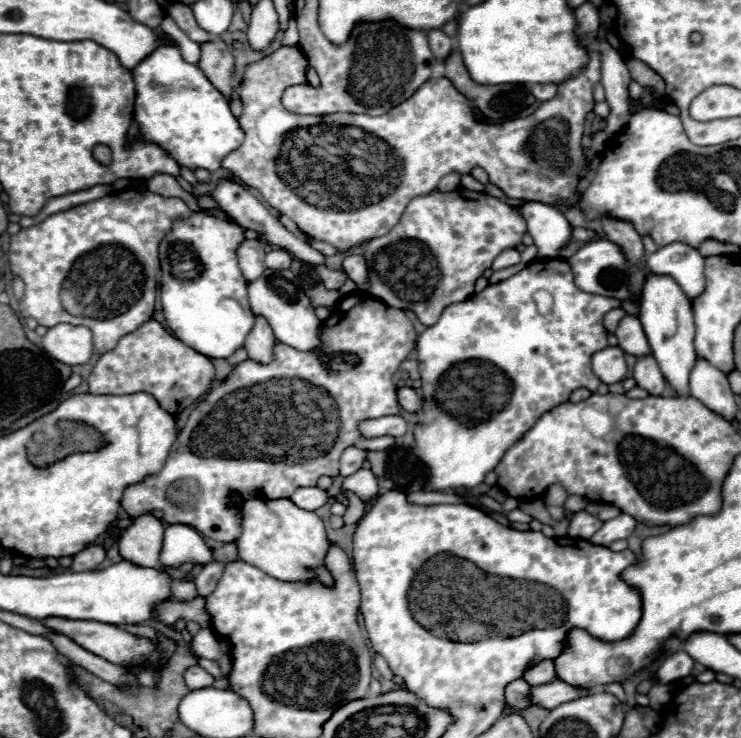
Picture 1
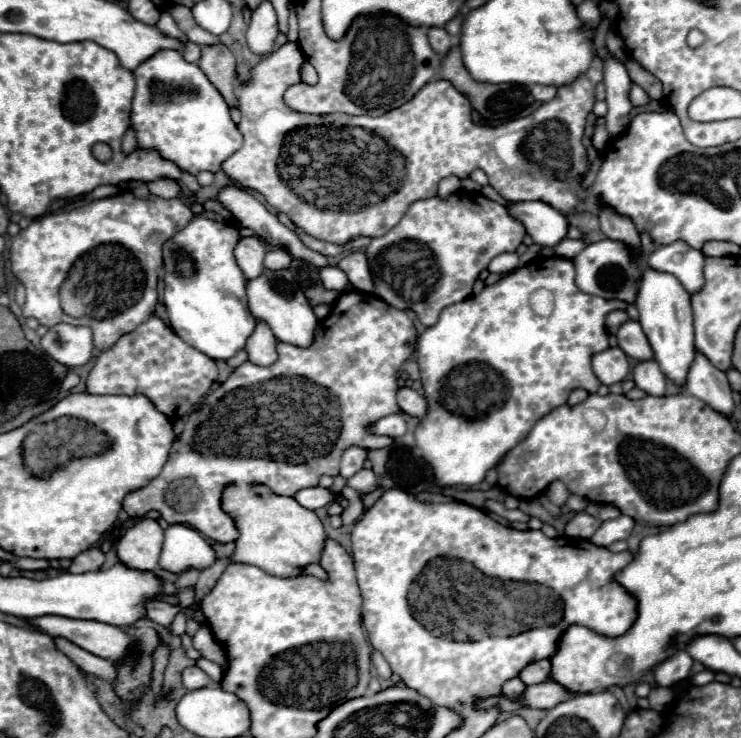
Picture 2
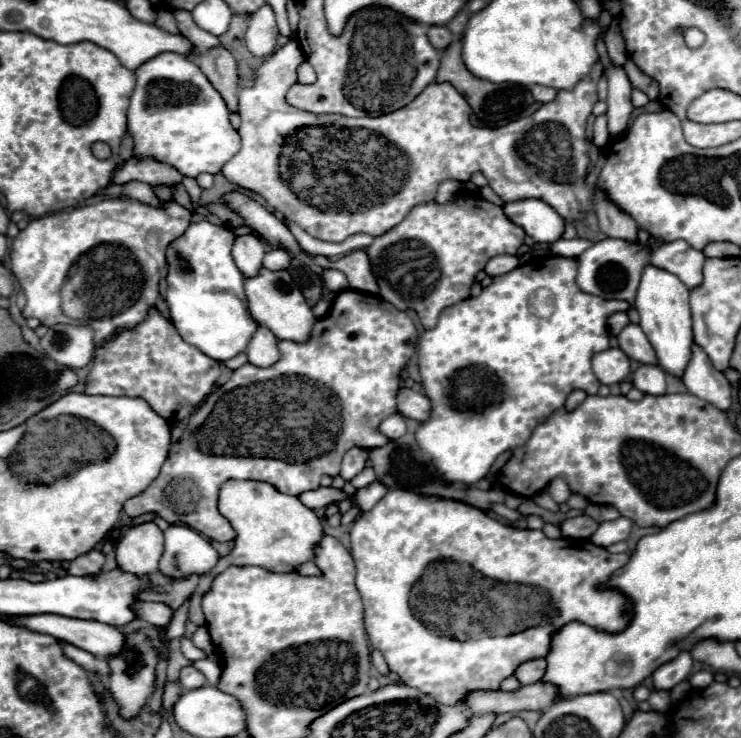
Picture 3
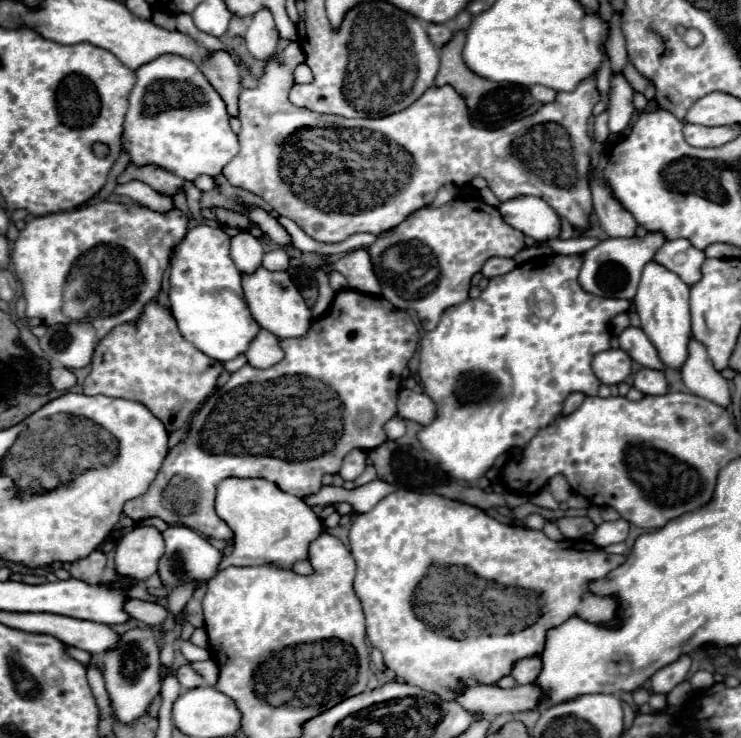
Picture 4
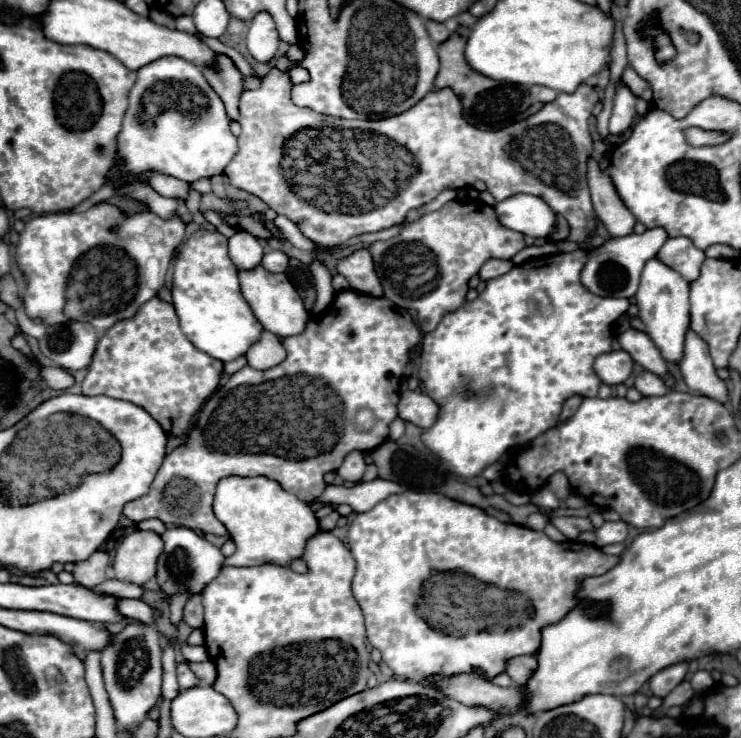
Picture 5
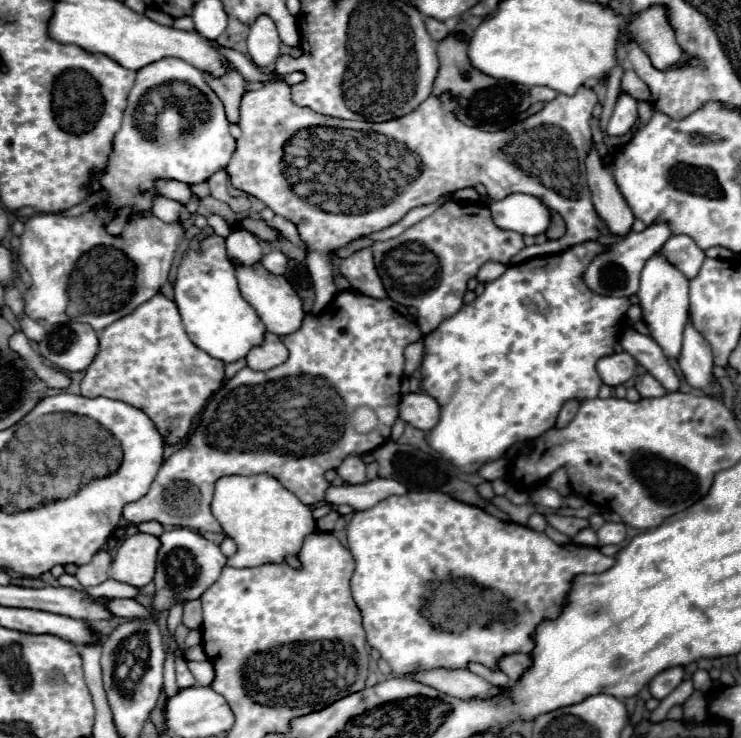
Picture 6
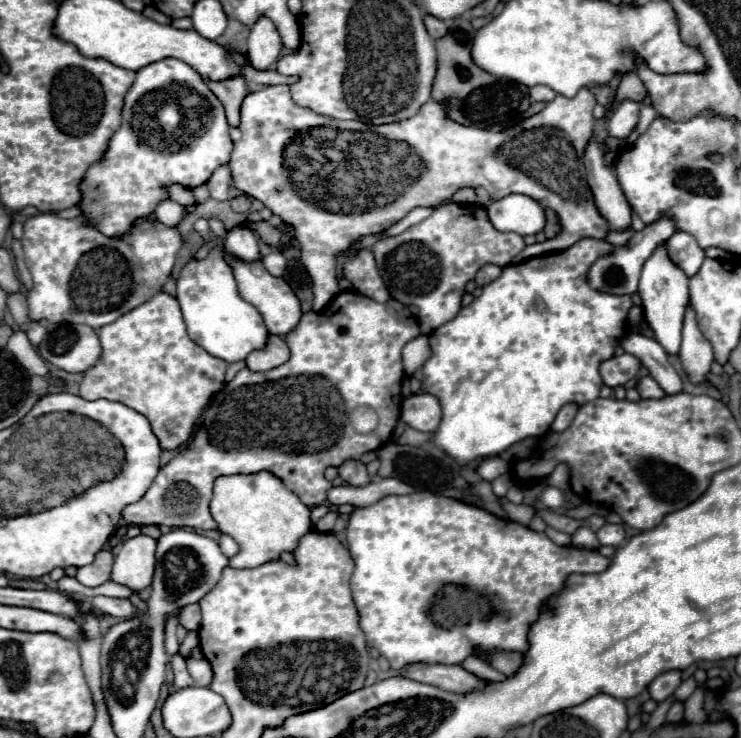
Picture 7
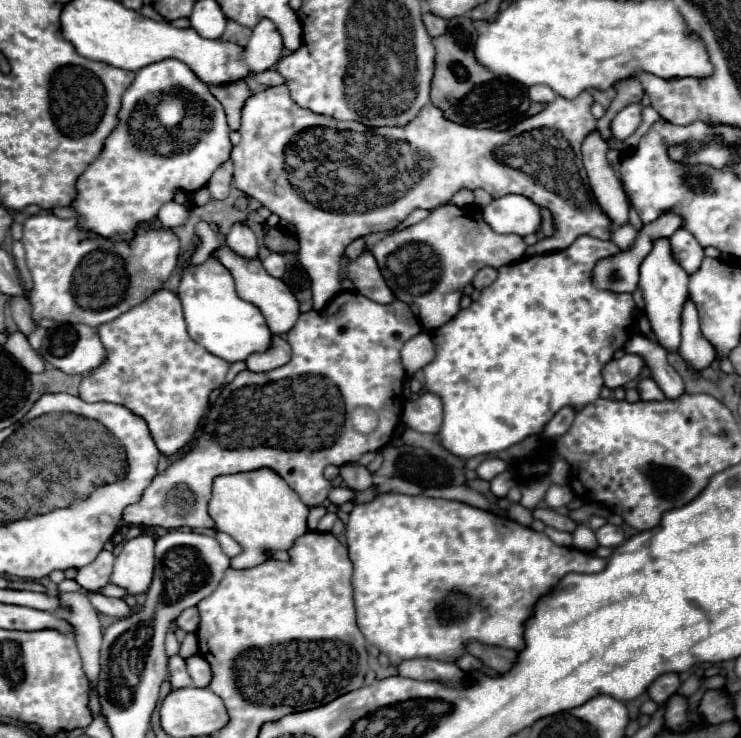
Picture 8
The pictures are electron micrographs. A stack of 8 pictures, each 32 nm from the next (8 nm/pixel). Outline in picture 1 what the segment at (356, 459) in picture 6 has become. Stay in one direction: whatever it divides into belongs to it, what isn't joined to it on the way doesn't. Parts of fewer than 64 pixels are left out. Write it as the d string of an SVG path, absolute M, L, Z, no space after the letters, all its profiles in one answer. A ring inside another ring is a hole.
M354 446L346 448L342 452L342 458L340 458L340 474L342 476L350 476L350 474L358 472L362 468L364 460L366 460L366 452L364 450L354 448Z

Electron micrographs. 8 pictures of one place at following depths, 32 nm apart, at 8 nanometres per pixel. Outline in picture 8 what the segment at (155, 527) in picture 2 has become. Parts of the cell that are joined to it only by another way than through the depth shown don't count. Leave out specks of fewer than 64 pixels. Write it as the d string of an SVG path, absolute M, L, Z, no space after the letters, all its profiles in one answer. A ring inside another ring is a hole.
M140 534L128 540L122 552L116 556L114 572L110 580L128 590L128 594L138 596L148 590L154 572L154 538Z

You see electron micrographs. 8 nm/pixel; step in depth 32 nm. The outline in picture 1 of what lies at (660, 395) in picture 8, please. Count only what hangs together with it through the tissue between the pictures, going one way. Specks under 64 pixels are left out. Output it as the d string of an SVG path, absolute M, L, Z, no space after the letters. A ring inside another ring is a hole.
M652 354L638 358L638 362L634 366L634 378L636 378L640 388L648 390L654 396L660 396L662 390L666 388L666 380L664 380L664 376L662 376Z

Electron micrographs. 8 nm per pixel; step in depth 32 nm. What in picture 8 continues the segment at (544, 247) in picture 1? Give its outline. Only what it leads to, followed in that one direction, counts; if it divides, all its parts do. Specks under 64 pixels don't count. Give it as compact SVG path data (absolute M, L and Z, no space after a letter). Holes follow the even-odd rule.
M508 194L492 200L486 208L482 208L482 216L492 230L500 234L514 232L518 236L526 236L538 232L542 224L540 206L520 194Z

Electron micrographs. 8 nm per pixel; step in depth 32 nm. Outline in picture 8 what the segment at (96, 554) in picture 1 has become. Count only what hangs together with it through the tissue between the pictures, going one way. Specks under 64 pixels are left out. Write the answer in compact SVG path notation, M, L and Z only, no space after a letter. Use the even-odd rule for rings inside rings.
M102 550L92 564L78 570L76 582L88 590L98 590L110 582L112 564L114 564L114 554L108 550Z

